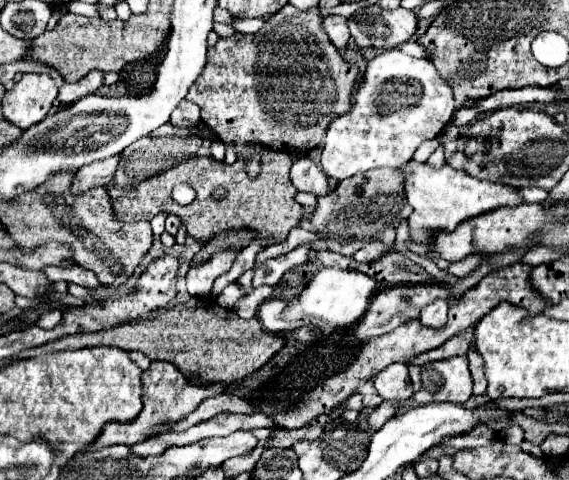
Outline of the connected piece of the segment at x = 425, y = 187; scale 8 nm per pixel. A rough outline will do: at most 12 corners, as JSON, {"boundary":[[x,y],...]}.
{"boundary":[[448,162],[404,166],[410,238],[522,204]]}

